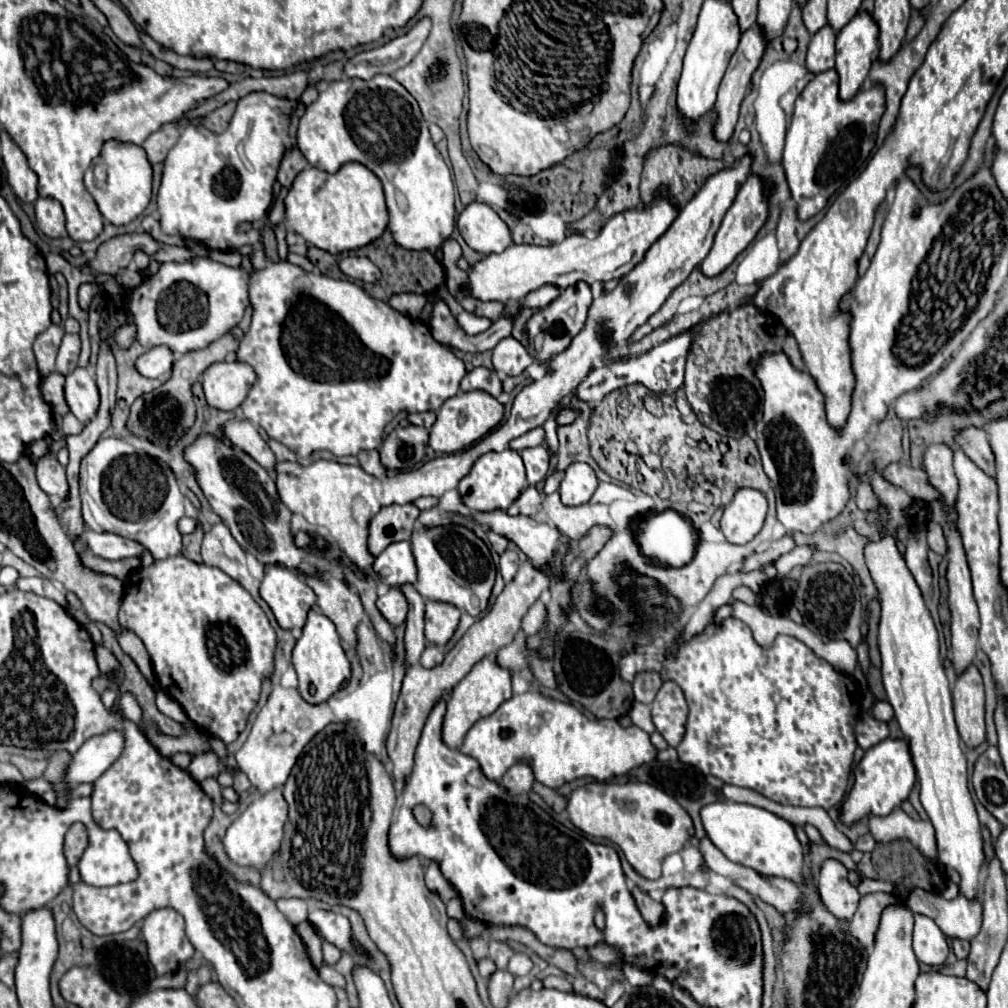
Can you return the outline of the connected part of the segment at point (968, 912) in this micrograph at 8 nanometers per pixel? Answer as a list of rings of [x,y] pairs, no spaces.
[[[913,890],[907,898],[907,906],[913,914],[925,914],[931,918],[945,936],[971,940],[977,936],[983,918],[983,904],[979,898],[967,900],[959,894],[953,900],[945,900],[939,894]]]

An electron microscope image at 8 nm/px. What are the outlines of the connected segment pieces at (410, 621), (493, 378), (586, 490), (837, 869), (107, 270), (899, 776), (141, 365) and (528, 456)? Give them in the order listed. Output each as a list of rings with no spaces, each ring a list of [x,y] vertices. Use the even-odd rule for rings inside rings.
[[[403,584],[399,590],[405,594],[409,602],[407,614],[407,630],[405,630],[405,648],[407,648],[407,664],[415,664],[425,650],[425,636],[423,636],[423,620],[425,620],[425,600],[415,592],[413,584]]]
[[[473,368],[471,372],[465,374],[465,378],[461,380],[461,390],[463,392],[471,392],[471,390],[483,390],[491,396],[499,396],[501,394],[501,380],[493,370],[487,368]]]
[[[575,462],[563,474],[563,480],[561,480],[561,486],[559,486],[561,502],[565,506],[585,504],[593,496],[597,484],[599,482],[597,482],[597,476],[595,476],[593,468],[589,464]]]
[[[835,858],[823,860],[819,868],[819,890],[823,904],[831,914],[843,920],[853,918],[861,896],[857,888],[849,884],[847,868],[839,860]]]
[[[145,232],[141,234],[121,234],[121,236],[115,236],[113,240],[107,240],[103,242],[95,256],[85,264],[85,268],[91,272],[91,274],[111,274],[115,276],[121,268],[125,268],[135,250],[143,250],[147,252],[149,256],[159,248],[159,244],[147,236]]]
[[[887,738],[875,744],[865,752],[863,760],[855,768],[855,786],[843,804],[843,814],[841,814],[843,822],[853,824],[861,816],[869,816],[869,814],[887,816],[893,808],[897,808],[909,796],[909,792],[915,786],[915,780],[917,780],[917,772],[911,760],[909,742],[905,738],[901,740]]]
[[[155,346],[137,358],[137,370],[147,378],[165,380],[173,368],[173,352],[167,346]]]
[[[535,446],[535,448],[527,448],[521,450],[519,456],[525,462],[527,468],[527,480],[531,486],[535,486],[537,482],[541,482],[549,470],[549,454],[543,446]]]

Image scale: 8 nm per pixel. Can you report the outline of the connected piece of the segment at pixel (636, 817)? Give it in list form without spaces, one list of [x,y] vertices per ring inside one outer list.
[[[591,782],[577,788],[569,796],[571,822],[589,836],[615,842],[631,866],[645,878],[657,880],[661,876],[661,862],[665,856],[679,852],[695,834],[693,820],[673,796],[647,782],[627,784],[599,784]]]

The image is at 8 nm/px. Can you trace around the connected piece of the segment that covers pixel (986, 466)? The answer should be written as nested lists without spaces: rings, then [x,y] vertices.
[[[967,426],[961,428],[955,436],[957,446],[989,476],[995,476],[995,462],[993,462],[993,452],[989,448],[987,432],[977,426]]]

